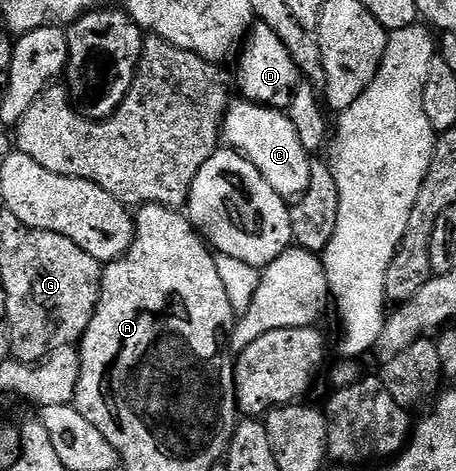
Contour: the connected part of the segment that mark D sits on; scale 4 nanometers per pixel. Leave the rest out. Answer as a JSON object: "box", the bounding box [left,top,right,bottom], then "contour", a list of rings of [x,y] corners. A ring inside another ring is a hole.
{"box":[235,22,303,109],"contour":[[[254,22],[240,51],[236,56],[238,75],[235,75],[236,90],[237,87],[241,90],[240,98],[264,107],[287,109],[291,105],[291,97],[295,97],[303,80],[295,61],[291,61],[291,53],[287,53],[279,36],[272,29],[267,29],[267,25]]]}

